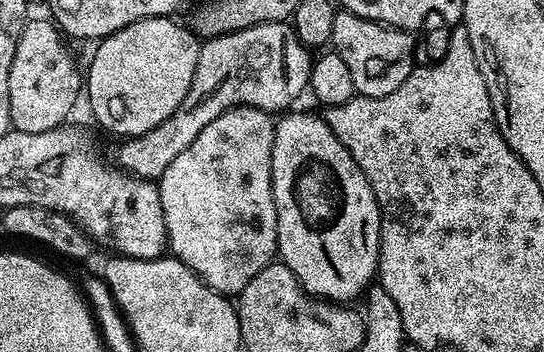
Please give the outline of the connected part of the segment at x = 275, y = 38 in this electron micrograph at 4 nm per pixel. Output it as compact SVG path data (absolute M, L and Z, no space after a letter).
M284 21L260 23L256 27L203 40L196 59L196 71L192 75L192 87L188 87L188 95L180 99L180 107L176 107L176 111L172 111L172 115L168 115L164 123L152 127L152 131L123 140L122 146L118 149L117 164L125 172L133 173L135 177L147 179L161 177L168 163L172 163L172 159L176 159L176 155L180 155L180 151L184 151L184 147L188 147L188 143L192 143L192 139L196 139L196 135L200 135L200 131L204 131L204 127L208 127L208 123L212 123L212 119L216 119L224 111L235 109L238 105L263 109L271 115L289 110L293 106L290 104L302 92L304 94L307 92L311 64L311 50L294 34L293 24Z

